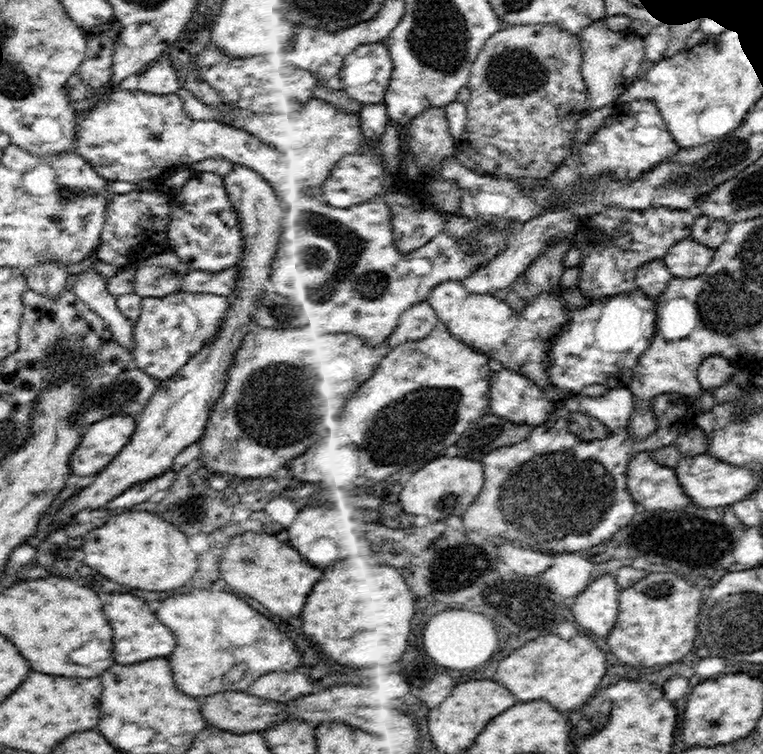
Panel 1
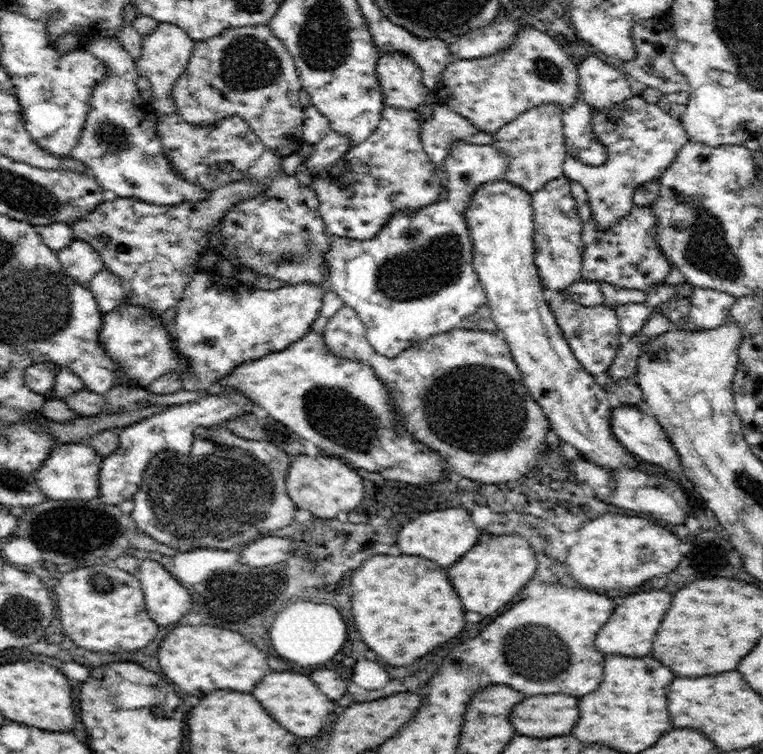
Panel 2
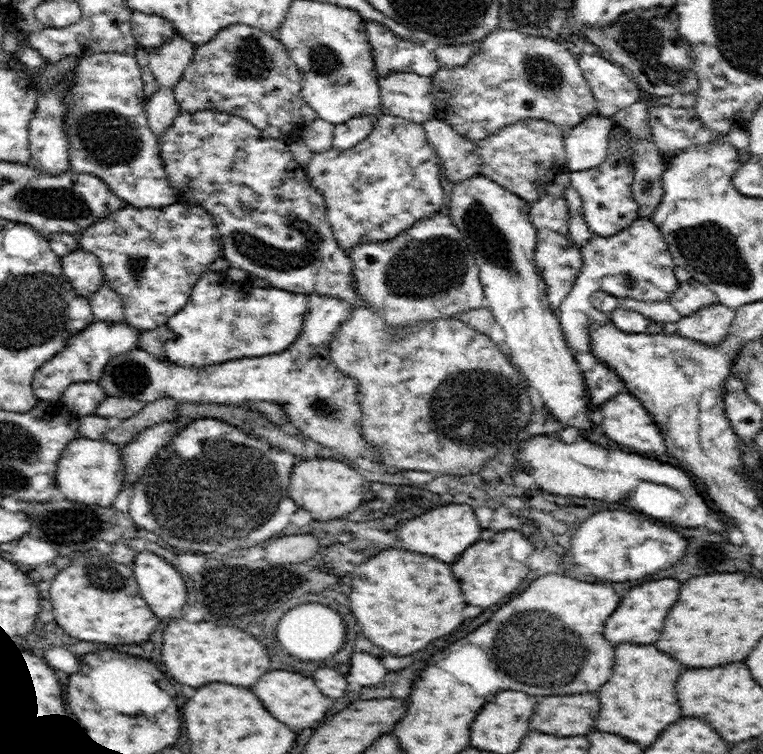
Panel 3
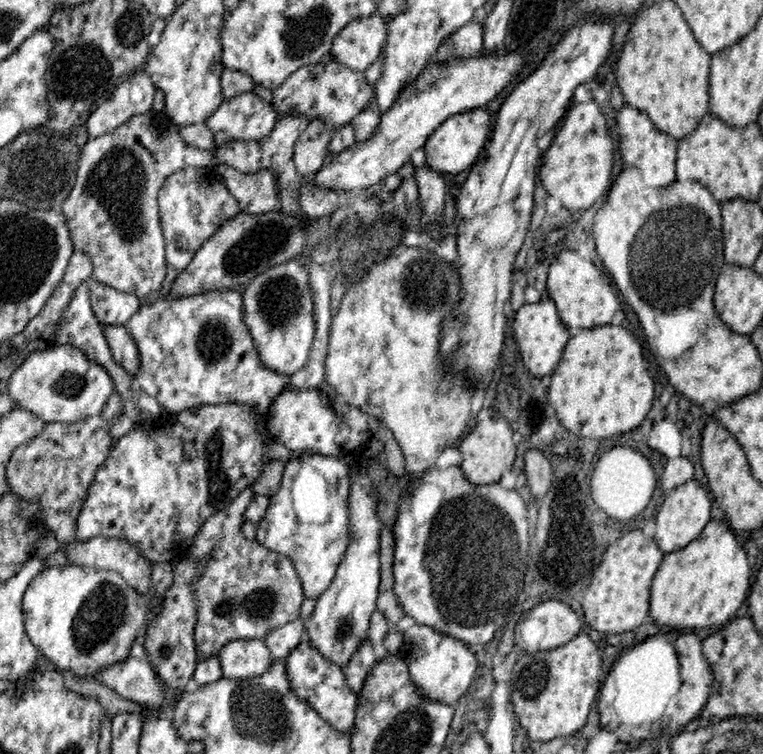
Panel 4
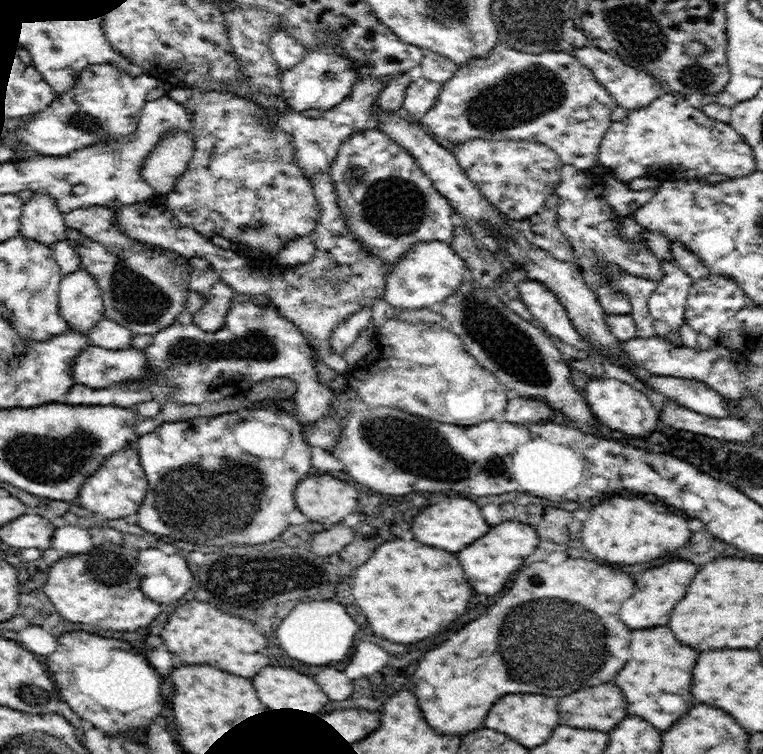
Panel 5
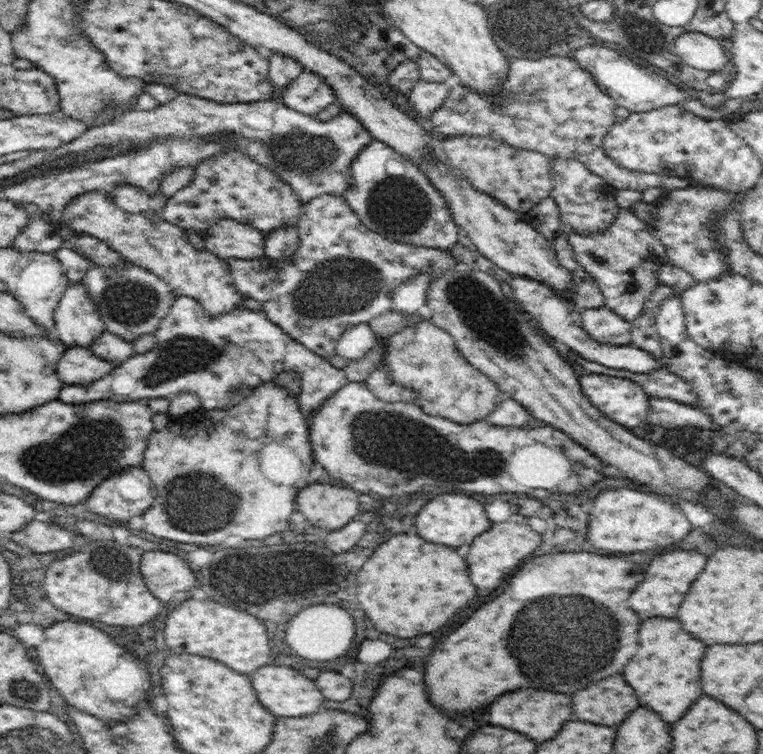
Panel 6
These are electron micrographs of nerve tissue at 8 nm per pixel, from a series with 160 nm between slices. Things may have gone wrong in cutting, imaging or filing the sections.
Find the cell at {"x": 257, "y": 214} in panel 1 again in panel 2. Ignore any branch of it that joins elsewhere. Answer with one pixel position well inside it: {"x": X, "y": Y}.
{"x": 500, "y": 219}

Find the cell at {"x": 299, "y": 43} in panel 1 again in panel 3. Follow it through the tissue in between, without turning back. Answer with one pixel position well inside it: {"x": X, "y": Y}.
{"x": 391, "y": 54}

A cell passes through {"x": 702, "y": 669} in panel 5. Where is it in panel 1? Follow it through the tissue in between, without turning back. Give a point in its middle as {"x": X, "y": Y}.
{"x": 43, "y": 709}

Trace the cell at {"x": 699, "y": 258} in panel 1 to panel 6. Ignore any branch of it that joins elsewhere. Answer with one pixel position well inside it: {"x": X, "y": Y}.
{"x": 77, "y": 323}

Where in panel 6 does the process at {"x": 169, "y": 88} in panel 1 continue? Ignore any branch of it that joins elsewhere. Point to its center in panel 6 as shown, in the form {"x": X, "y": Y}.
{"x": 637, "y": 89}

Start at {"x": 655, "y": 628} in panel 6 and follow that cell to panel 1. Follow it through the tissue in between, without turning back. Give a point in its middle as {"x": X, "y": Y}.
{"x": 139, "y": 701}

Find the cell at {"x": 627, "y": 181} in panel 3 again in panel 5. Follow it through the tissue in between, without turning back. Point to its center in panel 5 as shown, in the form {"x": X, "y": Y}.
{"x": 624, "y": 202}

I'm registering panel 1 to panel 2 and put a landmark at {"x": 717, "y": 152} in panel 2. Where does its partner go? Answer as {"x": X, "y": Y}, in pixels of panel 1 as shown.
{"x": 44, "y": 147}

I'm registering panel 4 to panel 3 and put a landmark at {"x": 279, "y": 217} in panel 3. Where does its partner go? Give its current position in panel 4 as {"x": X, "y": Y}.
{"x": 208, "y": 454}

